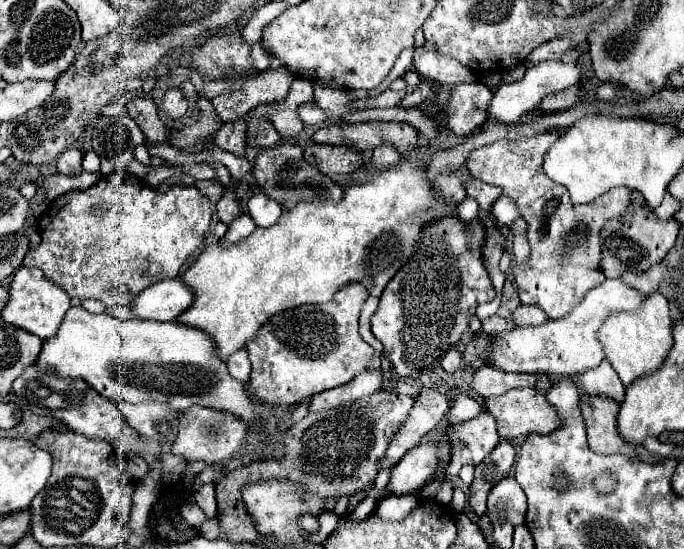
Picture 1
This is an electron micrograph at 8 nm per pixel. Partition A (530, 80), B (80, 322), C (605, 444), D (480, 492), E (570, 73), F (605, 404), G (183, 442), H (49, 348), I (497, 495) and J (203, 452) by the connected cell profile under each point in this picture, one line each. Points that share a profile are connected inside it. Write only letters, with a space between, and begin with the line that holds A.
A E
B H
C F
D
G J
I

